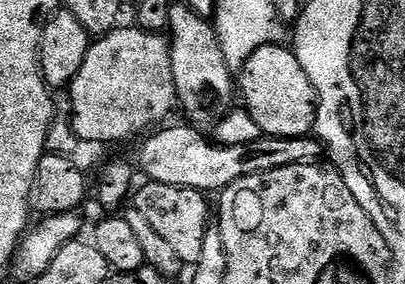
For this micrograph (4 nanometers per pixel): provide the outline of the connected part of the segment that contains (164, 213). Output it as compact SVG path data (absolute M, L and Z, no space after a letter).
M143 182L143 187L133 192L132 204L138 210L138 219L148 221L160 237L170 246L176 257L180 257L183 265L193 265L198 262L200 249L204 249L204 233L211 226L210 211L206 208L207 196L201 191L173 187L163 183Z

